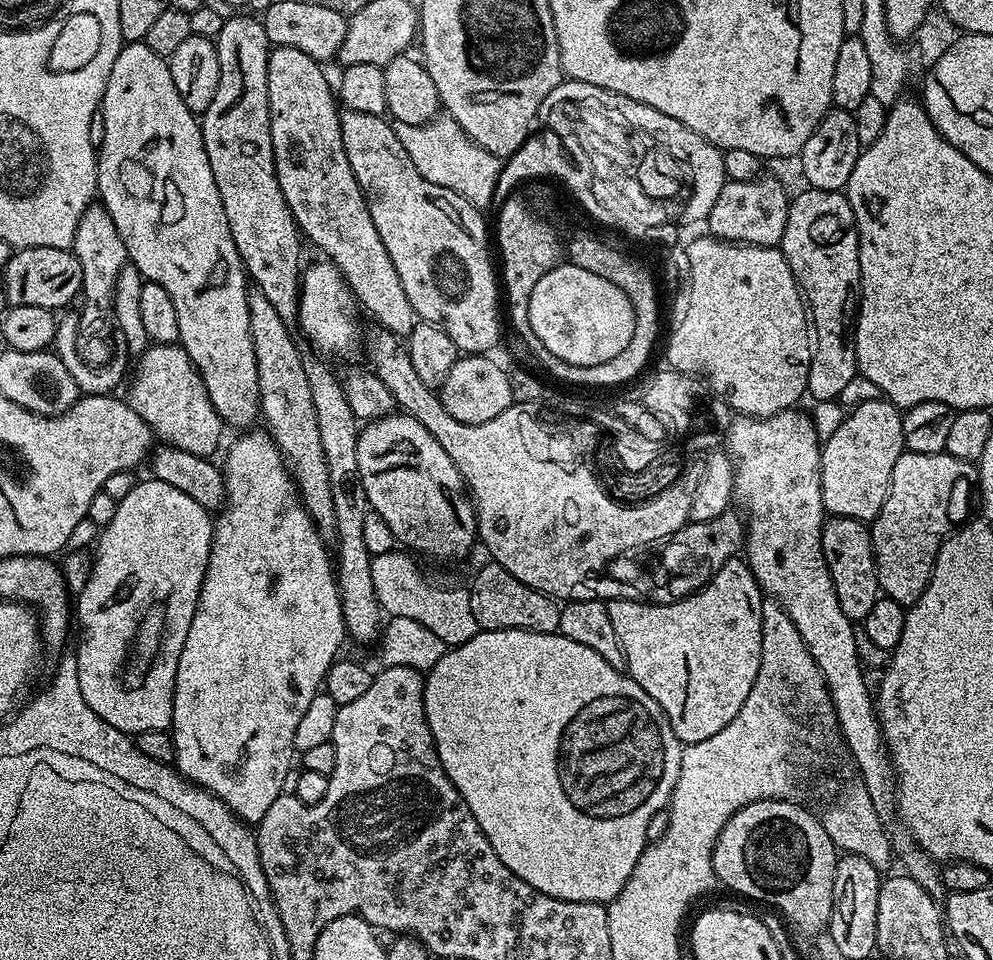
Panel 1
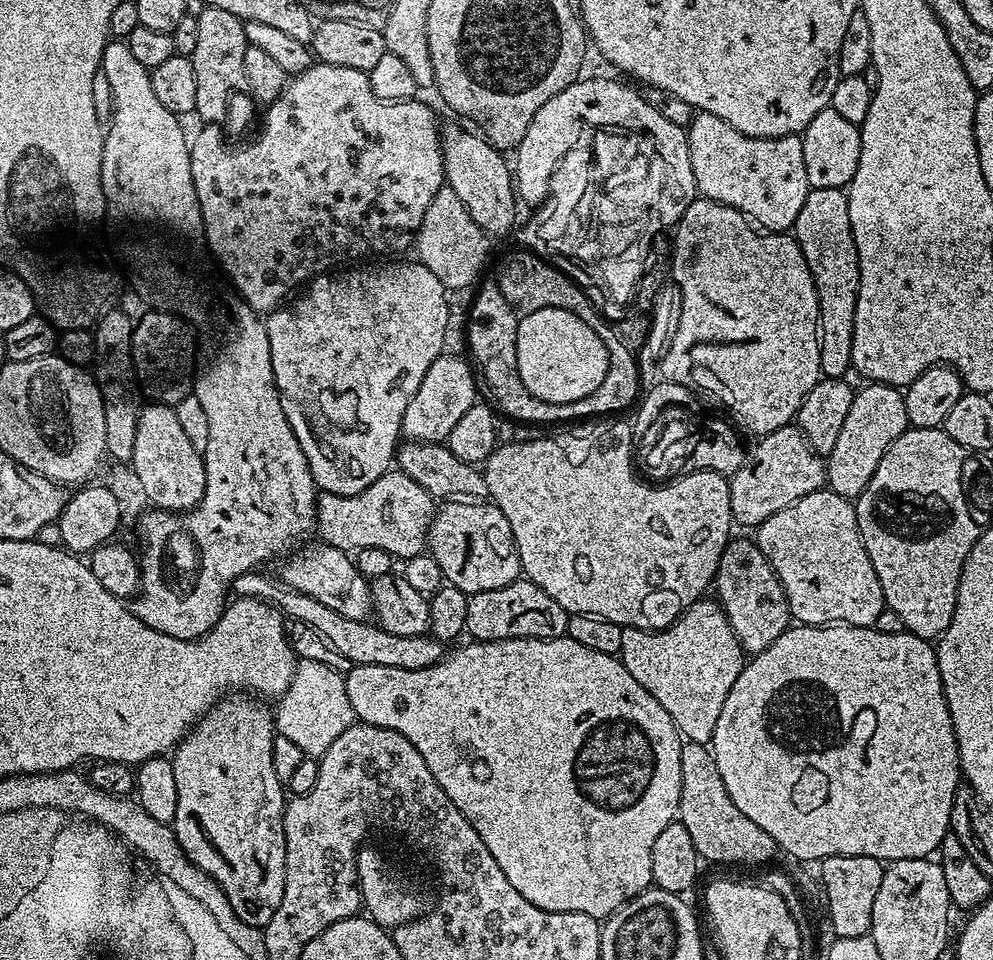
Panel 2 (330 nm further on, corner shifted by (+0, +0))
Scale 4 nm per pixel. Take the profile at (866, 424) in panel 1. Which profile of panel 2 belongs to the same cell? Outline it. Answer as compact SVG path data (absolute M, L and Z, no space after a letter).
M875 382L863 386L865 388L861 392L859 389L853 395L846 422L842 422L842 431L838 433L838 442L834 442L834 450L826 457L827 487L834 494L845 496L851 501L855 501L862 490L870 486L870 478L874 478L874 470L878 470L882 454L886 454L888 447L910 427L901 389Z

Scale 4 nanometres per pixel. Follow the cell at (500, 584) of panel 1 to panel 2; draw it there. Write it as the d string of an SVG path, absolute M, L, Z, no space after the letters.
M521 578L510 582L510 586L498 586L498 590L482 590L469 595L466 606L464 632L473 641L509 640L510 638L538 638L539 640L557 640L568 635L570 613L546 590L534 586L534 582Z

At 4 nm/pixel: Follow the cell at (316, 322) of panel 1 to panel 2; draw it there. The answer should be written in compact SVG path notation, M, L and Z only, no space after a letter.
M396 258L391 262L372 262L367 266L348 266L343 270L333 271L331 274L318 276L287 306L281 306L267 313L266 327L270 338L270 358L276 388L280 392L282 410L306 454L312 477L320 492L357 496L359 492L366 490L366 486L373 484L379 476L384 475L393 467L394 457L398 451L398 441L402 436L408 401L418 390L428 367L445 351L444 335L448 332L449 293L442 281L426 265L419 262L411 264L408 260L400 259L404 258Z

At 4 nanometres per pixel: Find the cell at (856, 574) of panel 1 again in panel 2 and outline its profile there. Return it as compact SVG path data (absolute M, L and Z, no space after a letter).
M831 490L806 494L758 526L754 539L772 563L788 599L793 621L801 625L870 628L885 608L882 586L858 530L856 506Z

